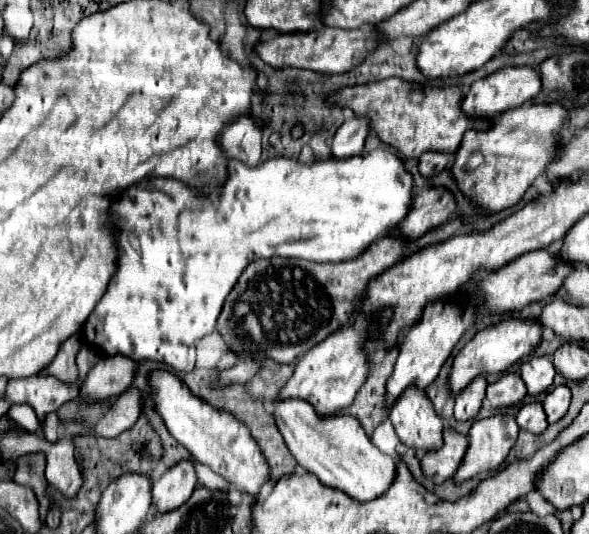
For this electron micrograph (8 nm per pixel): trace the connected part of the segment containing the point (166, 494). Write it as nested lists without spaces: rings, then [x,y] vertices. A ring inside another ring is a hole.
[[[183,459],[177,465],[169,467],[161,479],[153,483],[153,503],[159,513],[177,509],[183,505],[193,489],[197,487],[197,475],[195,475],[195,463],[193,459]]]

